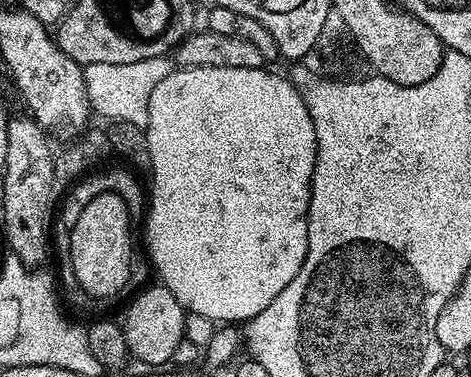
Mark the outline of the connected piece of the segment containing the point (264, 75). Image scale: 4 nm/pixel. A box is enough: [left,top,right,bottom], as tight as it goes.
[145,67,317,322]

